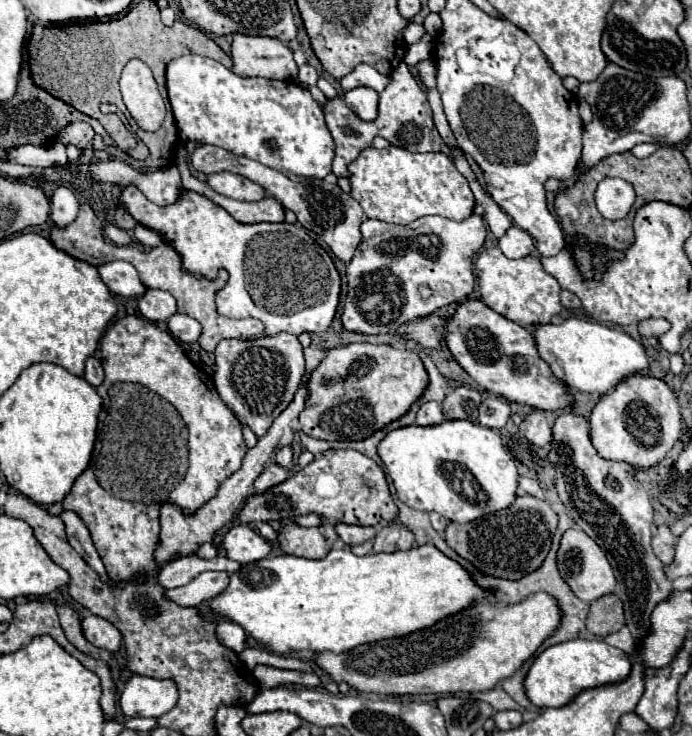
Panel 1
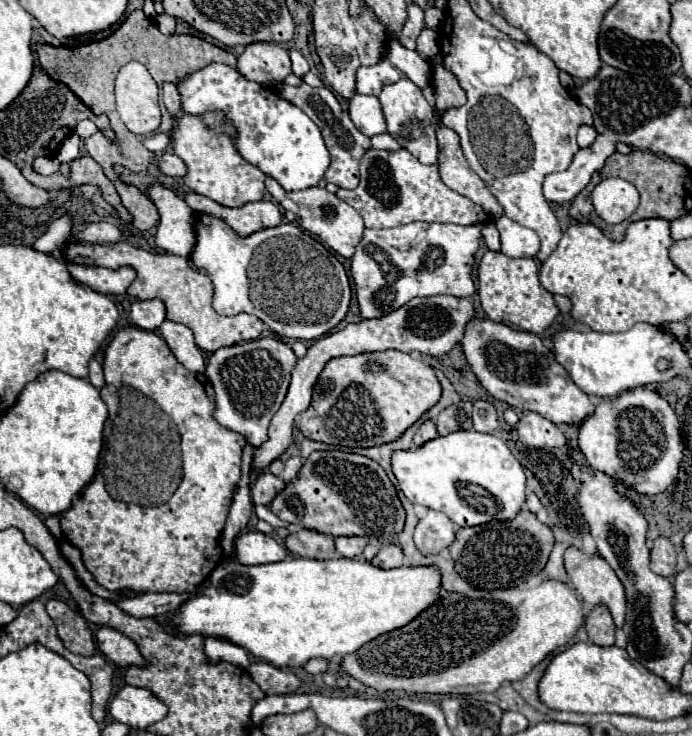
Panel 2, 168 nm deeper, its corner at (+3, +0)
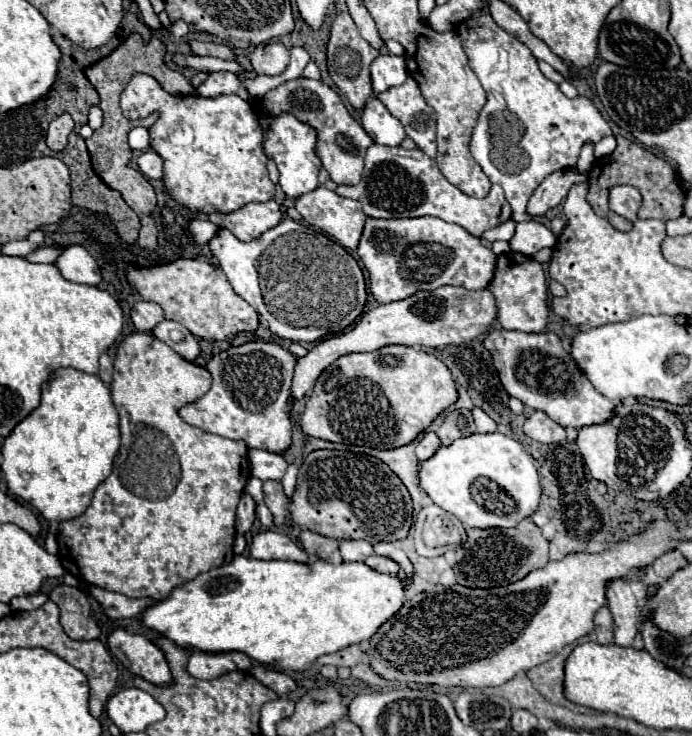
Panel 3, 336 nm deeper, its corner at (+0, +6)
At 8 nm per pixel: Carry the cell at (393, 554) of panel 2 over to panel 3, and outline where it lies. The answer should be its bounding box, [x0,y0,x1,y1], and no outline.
[365,555,401,575]

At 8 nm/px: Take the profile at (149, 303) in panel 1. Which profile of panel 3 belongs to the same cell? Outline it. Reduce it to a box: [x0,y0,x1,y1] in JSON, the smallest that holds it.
[131,301,163,333]

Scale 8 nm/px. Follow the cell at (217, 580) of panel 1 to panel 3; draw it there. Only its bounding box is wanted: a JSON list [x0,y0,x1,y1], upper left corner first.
[89,585,157,619]

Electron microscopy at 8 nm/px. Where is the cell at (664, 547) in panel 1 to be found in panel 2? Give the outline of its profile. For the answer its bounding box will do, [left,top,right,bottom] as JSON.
[650,537,676,577]

